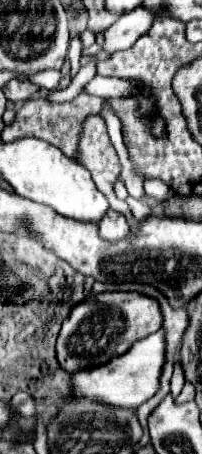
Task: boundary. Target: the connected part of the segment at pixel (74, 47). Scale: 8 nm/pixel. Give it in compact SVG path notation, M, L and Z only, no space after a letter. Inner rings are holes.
M79 33L70 41L69 49L67 57L70 60L71 70L70 76L71 80L74 79L75 75L78 73L80 69L80 59L81 59L81 52L82 52L82 44L79 39Z

